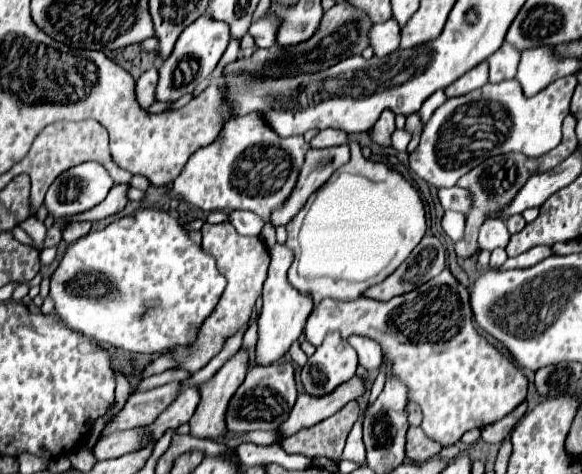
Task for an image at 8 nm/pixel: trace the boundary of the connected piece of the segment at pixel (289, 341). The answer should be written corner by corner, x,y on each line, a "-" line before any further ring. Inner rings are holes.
275,245
271,247
271,265
269,265
269,275
263,285
263,311
259,315
259,337
255,345
255,365
267,367
275,361
279,361
289,347
301,337
307,317
313,309
311,297
299,293
289,281
287,281
287,269
293,261
293,251
289,251
285,245

